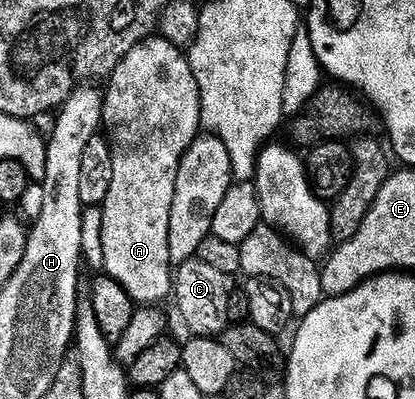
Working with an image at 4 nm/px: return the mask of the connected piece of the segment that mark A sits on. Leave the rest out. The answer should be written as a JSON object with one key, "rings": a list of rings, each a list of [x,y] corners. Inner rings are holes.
{"rings":[[[152,37],[138,43],[106,83],[103,127],[113,153],[113,182],[101,208],[102,270],[123,286],[132,303],[159,305],[173,291],[169,217],[177,173],[185,153],[201,135],[197,77],[184,48]]]}

